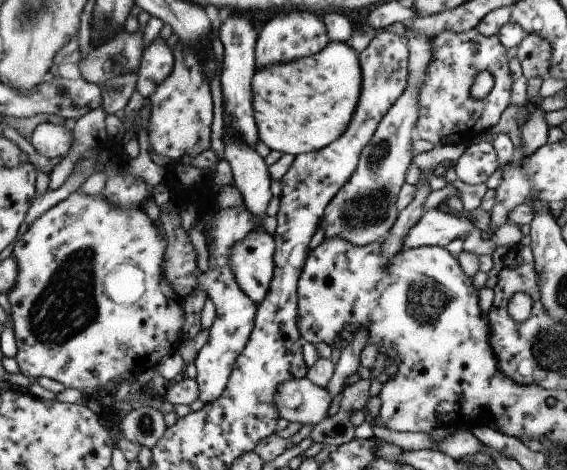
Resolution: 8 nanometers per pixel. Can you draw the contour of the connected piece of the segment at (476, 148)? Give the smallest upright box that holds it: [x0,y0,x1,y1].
[453,140,499,185]

